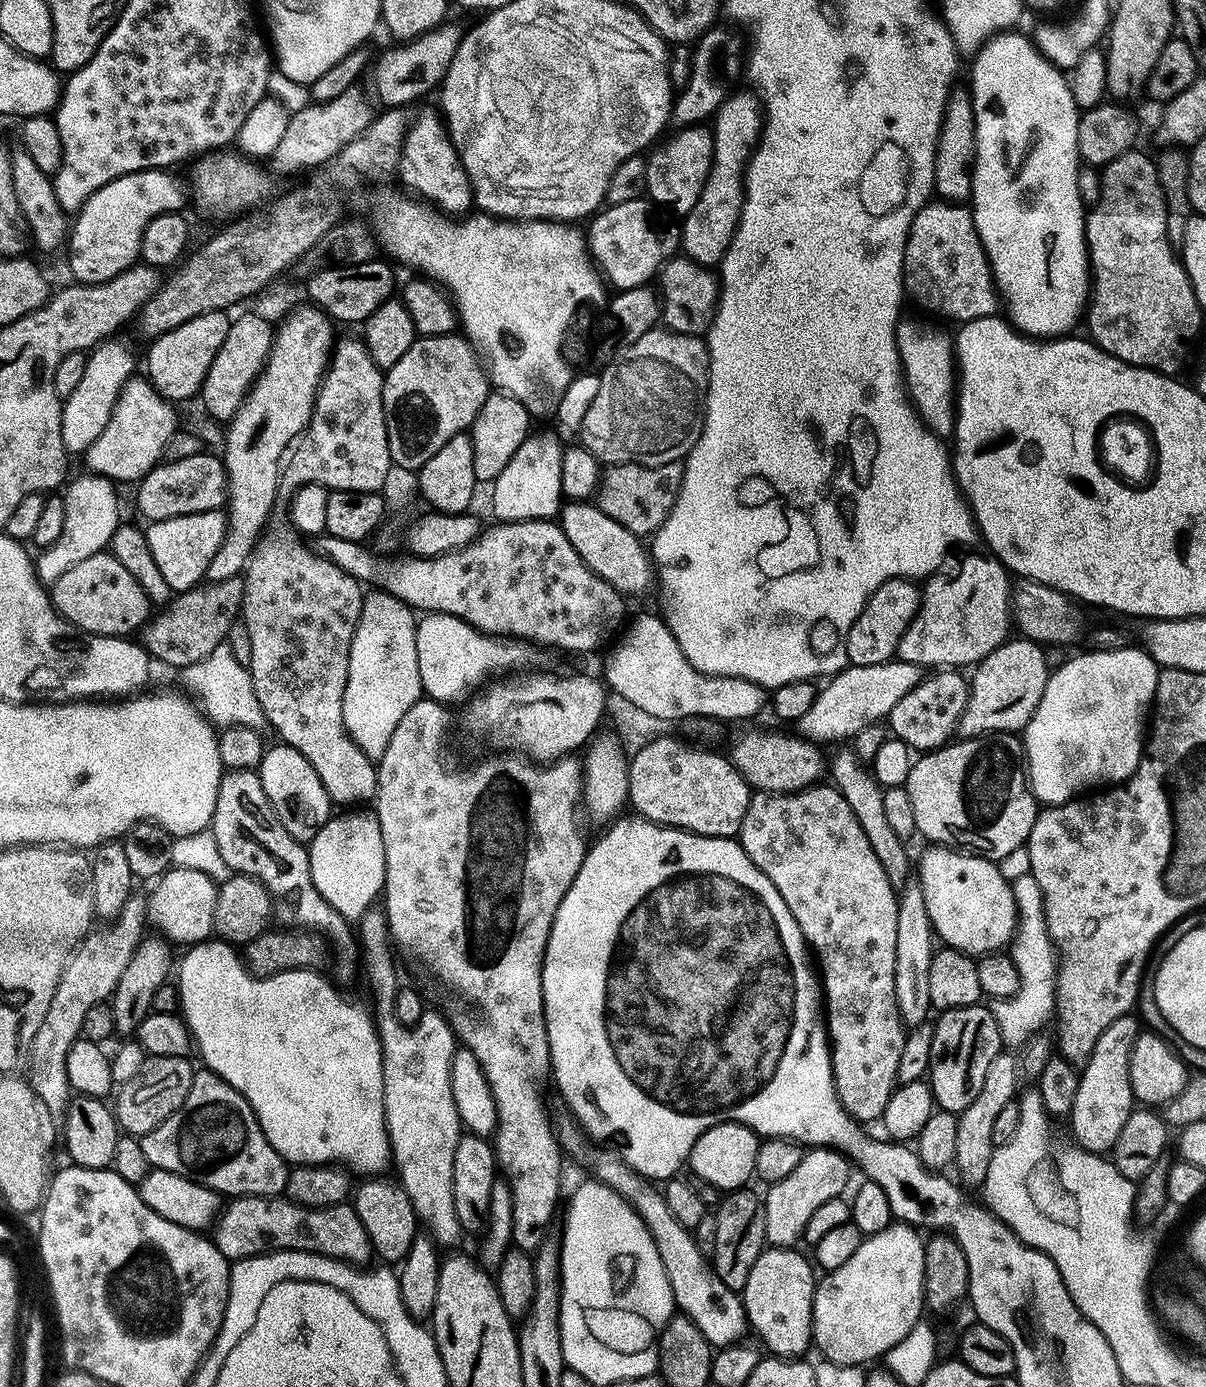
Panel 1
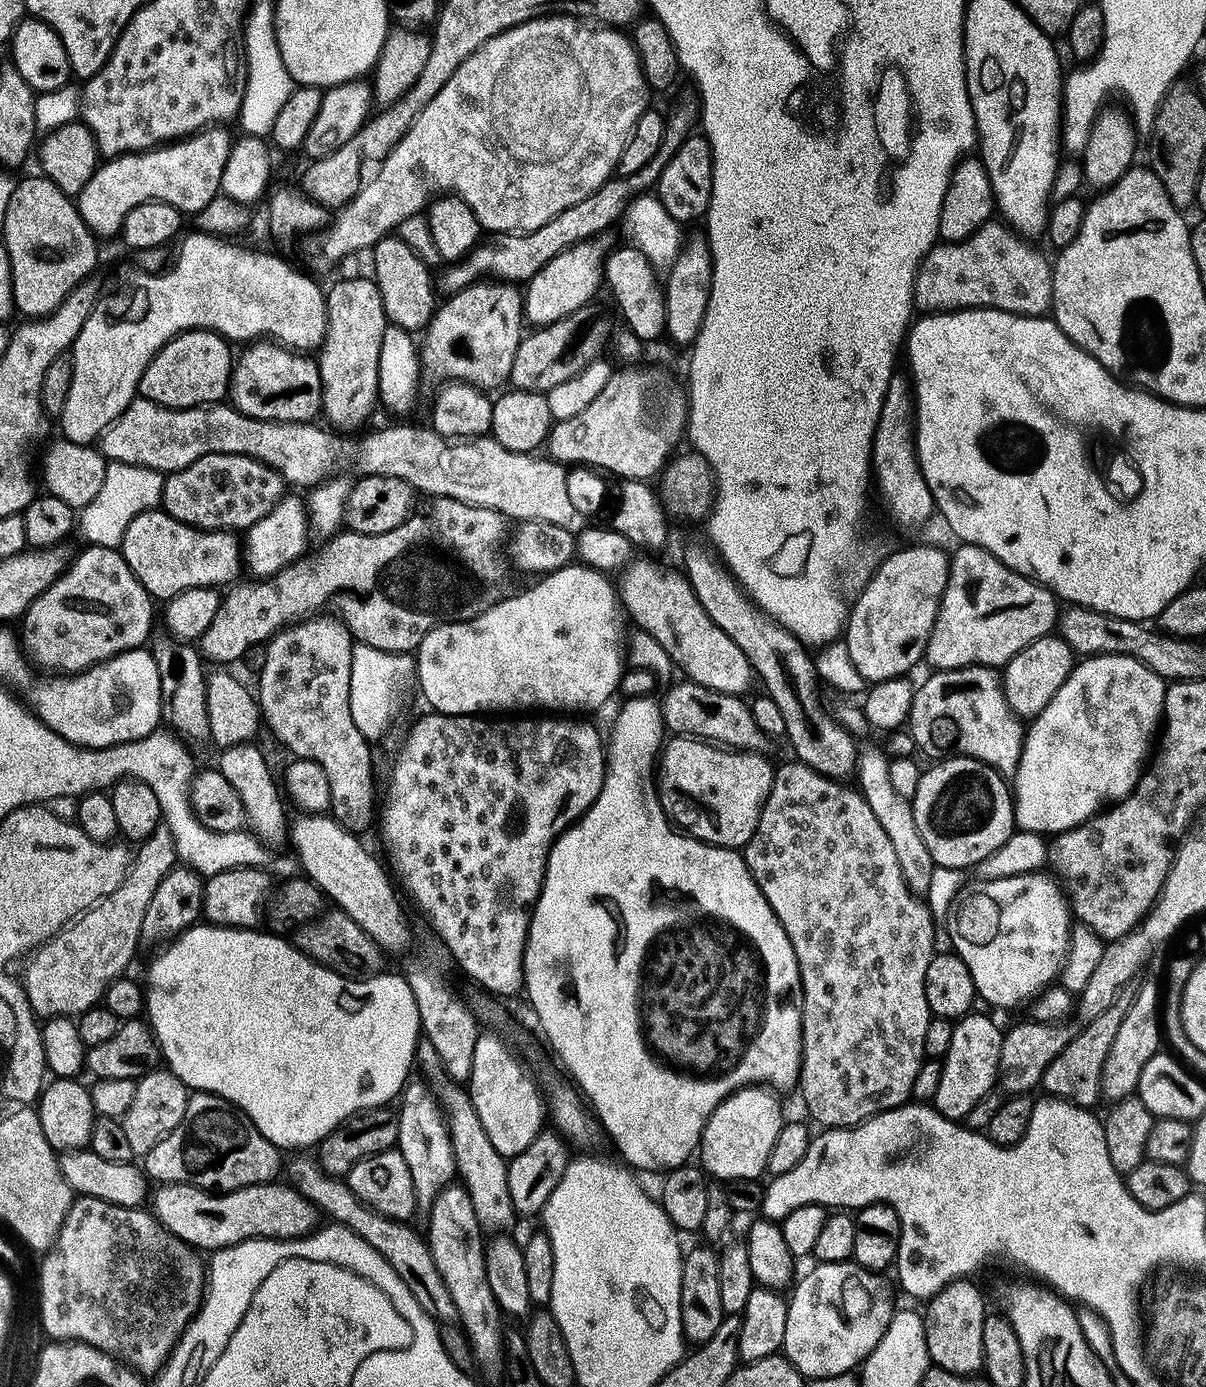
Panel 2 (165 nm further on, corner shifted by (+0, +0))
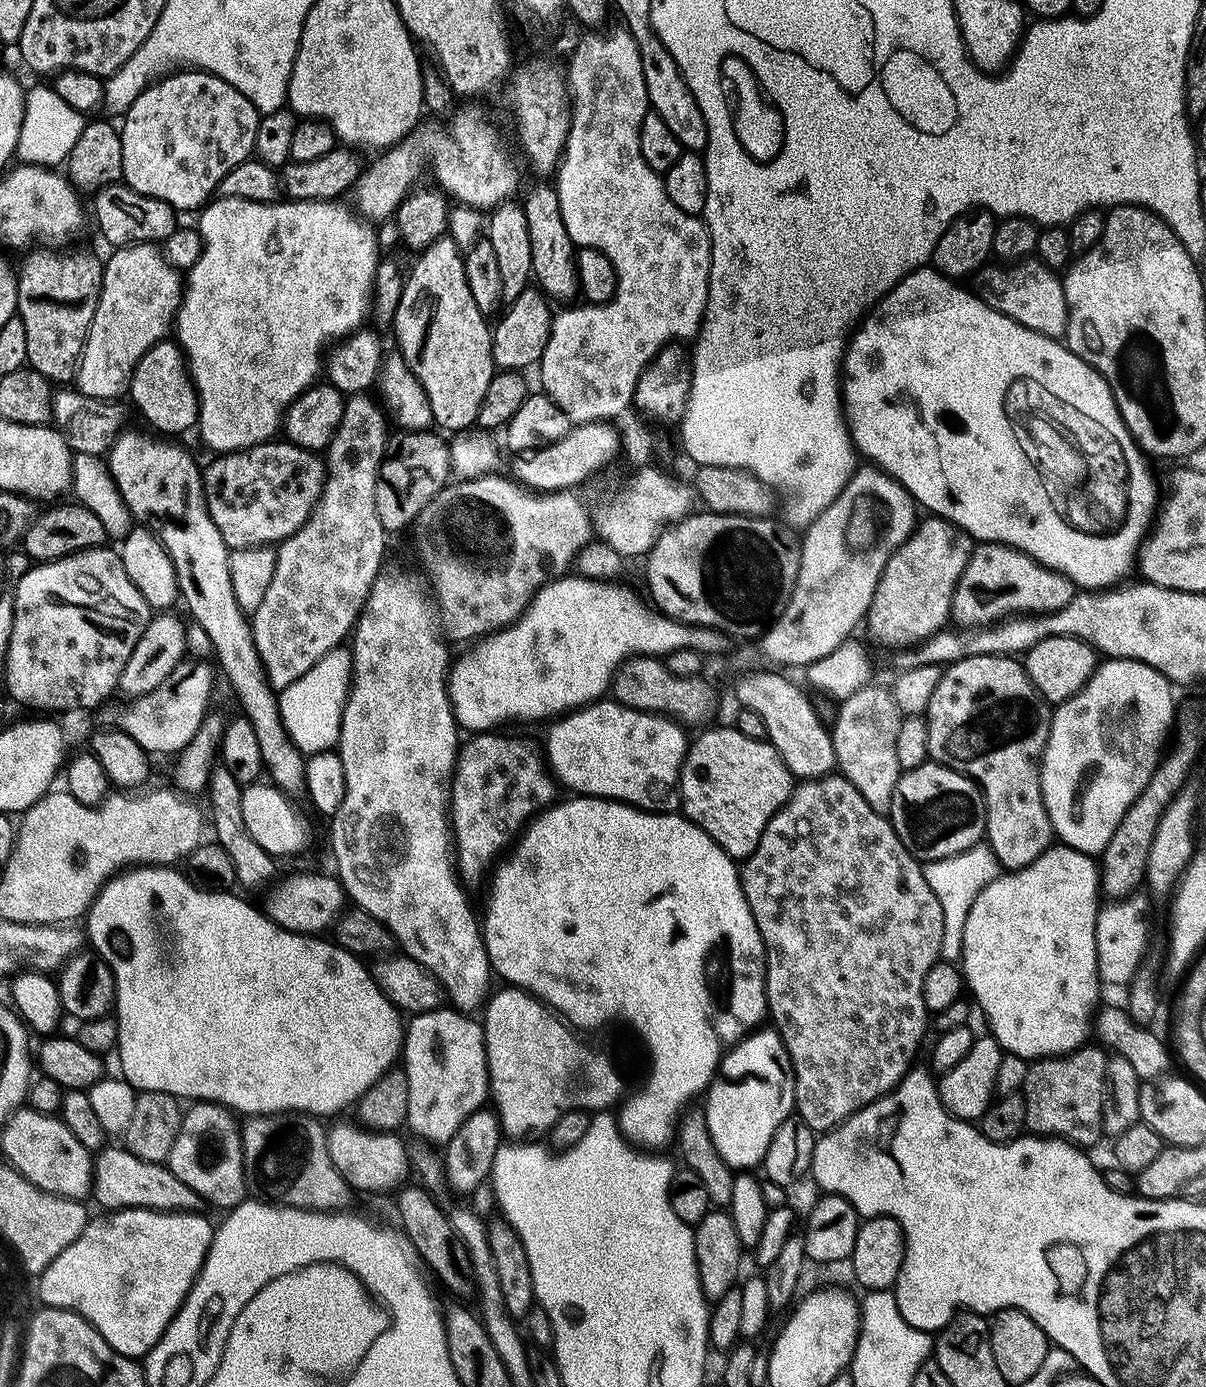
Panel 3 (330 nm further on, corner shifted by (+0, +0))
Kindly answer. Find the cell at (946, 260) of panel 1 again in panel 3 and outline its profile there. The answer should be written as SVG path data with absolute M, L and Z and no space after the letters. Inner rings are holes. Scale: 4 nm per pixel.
M1036 258L1025 259L1015 266L996 267L1000 268L987 269L989 288L986 299L994 310L1006 314L1006 318L1014 318L1014 322L1043 336L1060 338L1067 333L1068 307L1064 281L1053 269Z

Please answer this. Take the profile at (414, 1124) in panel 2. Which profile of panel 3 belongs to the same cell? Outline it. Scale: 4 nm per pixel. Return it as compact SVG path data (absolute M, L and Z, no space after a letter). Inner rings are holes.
M441 1006L434 1011L415 1013L405 1025L404 1043L401 1049L402 1069L408 1080L410 1110L406 1121L412 1127L413 1137L433 1146L443 1146L479 1108L485 1107L489 1095L489 1070L486 1058L483 1025L473 1017L457 1009Z

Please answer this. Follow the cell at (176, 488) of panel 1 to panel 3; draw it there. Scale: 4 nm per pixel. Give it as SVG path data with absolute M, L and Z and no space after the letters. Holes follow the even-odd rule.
M280 438L243 448L240 452L216 454L211 458L213 460L202 468L204 498L210 518L214 526L218 526L218 534L222 534L222 542L226 542L230 550L276 546L290 538L310 518L323 493L325 461L309 448L300 448Z

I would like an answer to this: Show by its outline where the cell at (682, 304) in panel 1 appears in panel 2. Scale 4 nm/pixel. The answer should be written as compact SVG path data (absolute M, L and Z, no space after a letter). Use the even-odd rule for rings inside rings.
M625 246L616 248L607 253L604 258L604 279L606 288L612 291L616 299L616 308L620 316L625 320L627 331L633 332L641 342L656 340L665 335L664 323L666 322L666 310L664 309L664 290L658 279L657 269L642 254L642 250Z

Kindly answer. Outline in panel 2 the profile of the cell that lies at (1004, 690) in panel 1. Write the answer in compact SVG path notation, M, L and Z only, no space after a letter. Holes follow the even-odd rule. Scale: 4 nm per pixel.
M1049 634L1030 642L1008 664L1002 668L1002 683L1006 702L1018 718L1035 718L1041 710L1058 694L1062 682L1071 674L1074 667L1072 647L1058 634Z

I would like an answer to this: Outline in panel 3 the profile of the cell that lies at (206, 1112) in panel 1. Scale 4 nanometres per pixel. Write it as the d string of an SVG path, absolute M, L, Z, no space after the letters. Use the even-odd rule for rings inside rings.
M196 1102L192 1108L183 1113L178 1130L178 1138L174 1138L174 1146L170 1150L166 1165L178 1178L200 1196L205 1205L213 1204L216 1208L231 1210L244 1203L249 1195L248 1184L244 1180L244 1151L242 1150L242 1131L237 1117L229 1109L211 1102Z

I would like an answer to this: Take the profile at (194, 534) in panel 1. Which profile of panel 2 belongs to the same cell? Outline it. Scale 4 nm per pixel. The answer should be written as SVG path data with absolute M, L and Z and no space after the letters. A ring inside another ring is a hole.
M163 510L142 512L128 527L118 551L124 555L126 566L142 582L156 602L167 602L191 588L214 588L239 581L242 572L242 540L234 532L208 532L186 522L178 522Z

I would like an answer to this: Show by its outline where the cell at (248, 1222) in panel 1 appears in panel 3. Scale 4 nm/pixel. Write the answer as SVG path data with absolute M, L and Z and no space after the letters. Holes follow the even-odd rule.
M117 1145L106 1146L93 1159L92 1196L105 1211L120 1211L126 1208L154 1209L157 1212L197 1211L202 1204L200 1196L188 1186L167 1165L146 1163L144 1159Z

